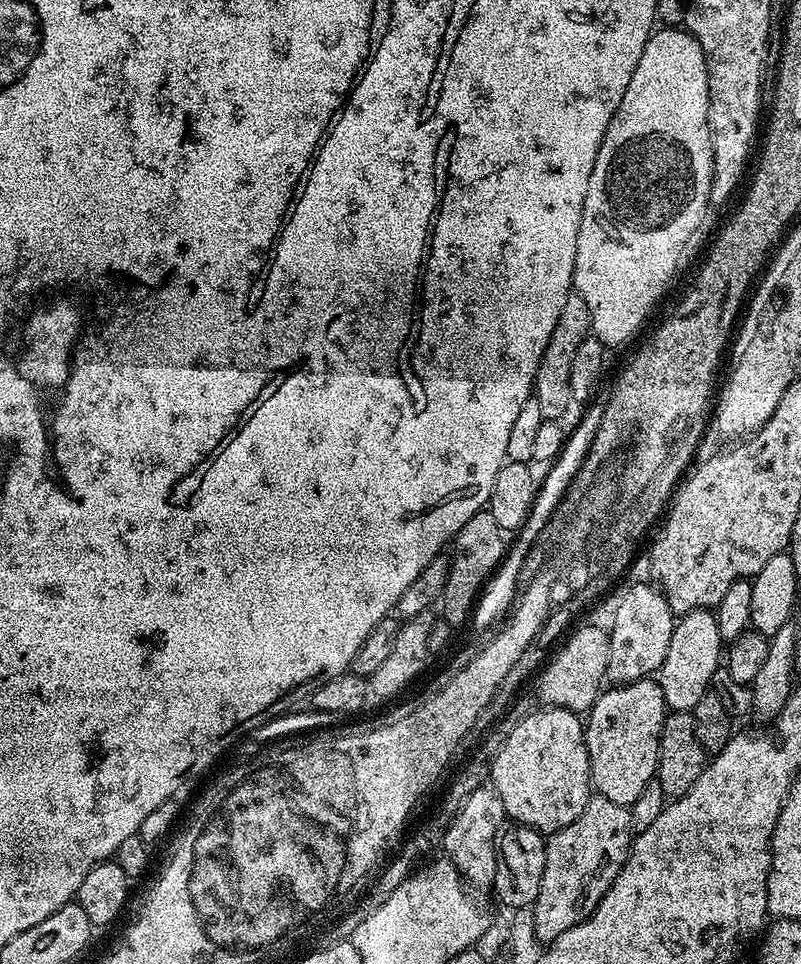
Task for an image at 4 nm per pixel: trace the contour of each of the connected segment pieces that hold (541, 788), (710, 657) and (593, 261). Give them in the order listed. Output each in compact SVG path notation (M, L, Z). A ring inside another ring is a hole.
M544 706L522 717L506 738L506 744L491 760L490 787L501 799L504 815L516 824L525 824L541 834L551 834L570 826L586 810L586 802L594 794L590 758L584 741L585 721L565 708Z
M695 608L693 612L683 613L675 621L670 650L666 650L666 662L662 662L658 673L665 705L673 712L691 712L694 706L698 706L702 694L710 691L716 669L721 664L722 641L718 634L715 611Z
M660 26L653 31L646 42L646 50L642 50L642 58L638 58L638 66L634 66L634 74L630 78L630 86L626 86L626 94L622 94L622 102L610 118L610 126L606 126L606 134L602 138L602 146L596 155L594 170L590 174L590 186L586 190L586 202L582 210L582 222L578 230L578 250L574 258L574 274L572 287L575 295L580 296L590 306L592 319L591 335L606 346L624 344L644 324L644 319L652 312L656 299L664 292L664 287L672 280L676 267L680 264L680 255L684 247L692 240L692 235L704 224L710 211L710 182L714 178L714 154L712 153L712 131L708 125L708 71L706 58L702 54L702 46L680 26Z

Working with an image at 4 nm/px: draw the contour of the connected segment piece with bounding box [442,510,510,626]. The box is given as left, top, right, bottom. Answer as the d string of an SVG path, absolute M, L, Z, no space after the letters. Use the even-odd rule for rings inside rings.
M481 510L474 514L458 530L456 539L450 544L450 563L448 566L448 577L442 597L444 604L443 623L449 626L455 624L469 623L473 614L474 605L484 591L486 583L492 579L493 573L504 560L504 555L509 549L509 541L502 526L498 526L494 514L487 510Z

